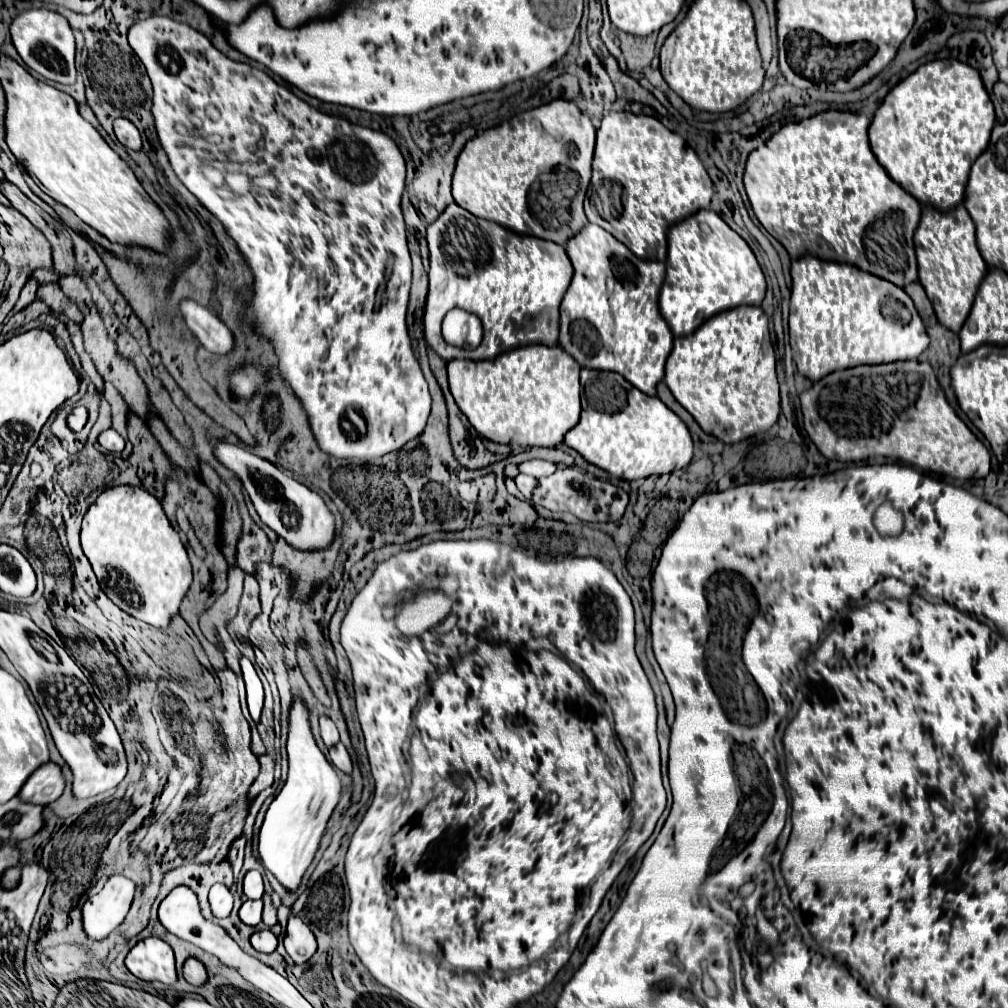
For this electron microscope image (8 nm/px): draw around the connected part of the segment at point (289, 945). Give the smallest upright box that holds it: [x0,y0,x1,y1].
[284,917,316,963]

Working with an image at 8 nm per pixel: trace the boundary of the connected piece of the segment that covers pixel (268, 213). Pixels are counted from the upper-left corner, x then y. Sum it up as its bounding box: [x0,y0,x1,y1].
[128,17,432,461]

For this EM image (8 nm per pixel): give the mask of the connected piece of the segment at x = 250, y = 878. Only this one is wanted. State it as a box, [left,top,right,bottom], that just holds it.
[242,871,264,899]

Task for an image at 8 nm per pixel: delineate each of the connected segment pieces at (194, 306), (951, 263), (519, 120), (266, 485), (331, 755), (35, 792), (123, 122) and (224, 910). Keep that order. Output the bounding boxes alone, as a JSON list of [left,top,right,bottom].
[[182,301,234,355],[914,205,988,333],[452,99,596,245],[212,439,336,551],[326,743,352,773],[18,763,64,805],[114,119,142,151],[208,883,234,919]]

